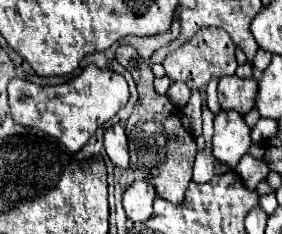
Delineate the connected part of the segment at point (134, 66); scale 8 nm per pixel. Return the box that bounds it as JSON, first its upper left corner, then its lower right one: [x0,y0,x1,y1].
[115,44,197,204]

